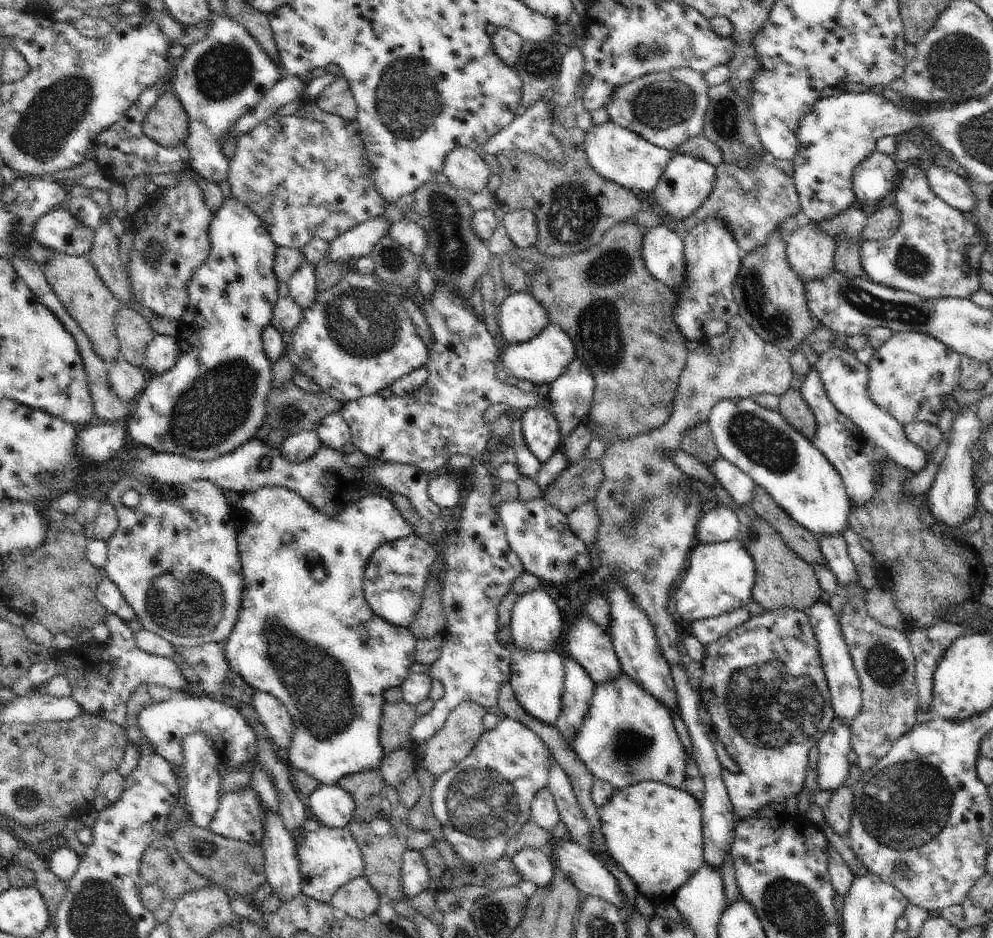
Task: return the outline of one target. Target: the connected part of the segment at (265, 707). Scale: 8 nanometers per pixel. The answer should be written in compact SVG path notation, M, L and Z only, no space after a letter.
M256 690L252 698L251 707L256 712L258 720L264 726L273 745L281 753L288 750L290 740L292 740L294 724L286 706L272 694Z

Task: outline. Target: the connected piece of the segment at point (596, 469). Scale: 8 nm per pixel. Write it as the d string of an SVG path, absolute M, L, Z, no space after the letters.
M583 458L562 470L560 476L552 482L552 486L548 486L543 498L553 508L567 516L582 504L596 499L603 479L601 459Z

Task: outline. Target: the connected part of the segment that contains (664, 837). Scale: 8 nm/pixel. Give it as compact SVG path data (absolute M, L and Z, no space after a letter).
M643 781L617 790L610 801L599 809L604 842L616 865L628 874L637 890L654 902L660 896L669 900L704 865L704 842L701 804L683 789L657 781Z

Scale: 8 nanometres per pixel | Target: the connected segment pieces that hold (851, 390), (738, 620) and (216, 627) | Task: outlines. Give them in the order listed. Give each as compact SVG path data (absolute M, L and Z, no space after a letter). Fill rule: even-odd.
M836 345L816 358L817 362L812 367L816 368L820 382L824 384L824 390L832 405L841 414L844 414L854 425L876 445L876 449L893 462L896 462L901 468L908 468L910 472L918 475L928 462L928 454L916 444L913 444L903 430L903 425L893 418L888 412L884 411L882 406L872 402L868 394L868 384L870 382L870 368L858 360L856 354L842 345Z
M747 606L722 614L718 617L696 620L690 623L690 632L700 644L707 647L714 642L717 642L724 634L729 634L738 626L742 626L744 622L750 619L750 612Z
M124 478L114 483L106 501L116 510L119 526L112 539L107 541L109 554L103 570L107 578L120 588L144 629L180 648L225 642L240 616L244 582L237 550L234 509L227 503L223 490L214 482L204 479L188 484L143 484ZM130 490L138 491L136 506L124 504L124 498L130 494Z

